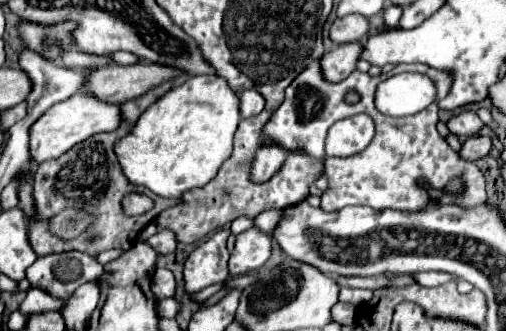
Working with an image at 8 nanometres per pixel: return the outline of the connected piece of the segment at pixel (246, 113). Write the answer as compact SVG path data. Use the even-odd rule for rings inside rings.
M243 91L241 97L239 97L241 105L239 105L239 111L241 111L241 117L247 119L247 117L253 117L253 115L259 115L265 107L265 101L261 99L261 95L257 91Z

